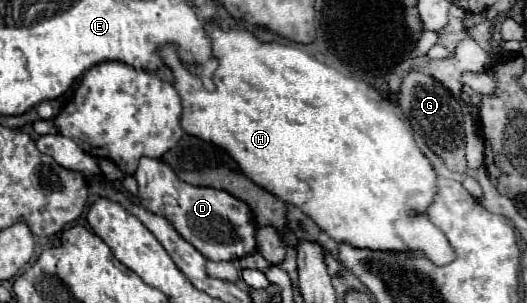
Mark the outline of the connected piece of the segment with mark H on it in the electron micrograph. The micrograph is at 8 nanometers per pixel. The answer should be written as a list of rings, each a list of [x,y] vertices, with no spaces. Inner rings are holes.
[[[209,25],[207,33],[213,39],[213,55],[219,61],[219,67],[213,73],[215,91],[207,91],[203,87],[201,79],[195,77],[195,75],[191,75],[185,69],[185,65],[177,57],[175,45],[167,45],[161,51],[163,61],[167,63],[167,67],[175,75],[175,89],[179,91],[181,103],[183,103],[181,125],[183,125],[183,129],[189,135],[225,149],[235,159],[235,163],[241,167],[241,171],[247,177],[251,177],[259,187],[263,187],[269,193],[277,195],[285,203],[293,203],[295,207],[299,207],[307,217],[311,217],[319,225],[321,231],[325,231],[337,243],[349,243],[351,247],[371,249],[371,251],[421,251],[435,265],[447,265],[447,263],[451,263],[455,259],[455,251],[447,243],[447,237],[443,235],[443,231],[439,231],[439,227],[435,227],[427,219],[427,207],[433,203],[433,199],[437,195],[437,173],[433,169],[433,163],[427,159],[427,155],[417,147],[415,137],[413,137],[415,133],[398,105],[395,105],[388,97],[381,95],[373,85],[369,85],[369,83],[365,83],[361,79],[355,79],[355,77],[345,77],[343,73],[335,71],[333,67],[327,67],[325,63],[321,63],[315,57],[307,55],[299,47],[281,45],[281,43],[261,43],[261,41],[257,41],[257,37],[253,33],[249,33],[245,29],[223,31],[219,25]]]

